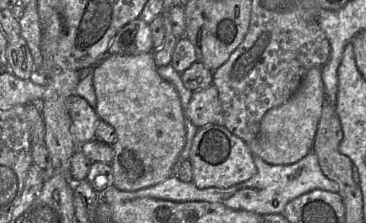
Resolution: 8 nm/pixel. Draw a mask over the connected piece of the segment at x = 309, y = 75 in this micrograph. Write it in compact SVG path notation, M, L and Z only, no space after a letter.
M314 67L306 73L292 97L283 104L271 108L263 116L259 133L248 143L252 154L259 156L271 165L290 165L301 160L312 152L324 102L322 69Z

